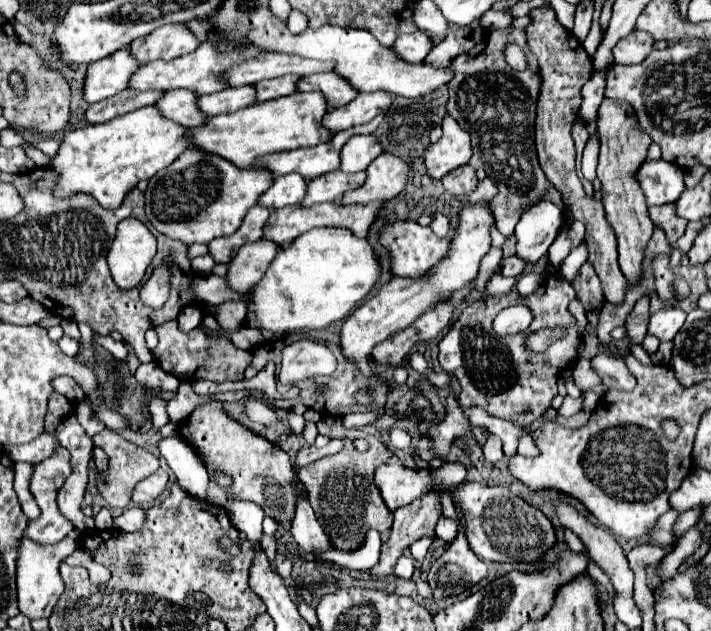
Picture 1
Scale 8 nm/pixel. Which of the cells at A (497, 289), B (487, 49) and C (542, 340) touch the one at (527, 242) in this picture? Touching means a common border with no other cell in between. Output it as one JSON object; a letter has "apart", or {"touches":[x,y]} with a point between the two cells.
{"A":"apart","B":{"touches":[537,202]},"C":"apart"}

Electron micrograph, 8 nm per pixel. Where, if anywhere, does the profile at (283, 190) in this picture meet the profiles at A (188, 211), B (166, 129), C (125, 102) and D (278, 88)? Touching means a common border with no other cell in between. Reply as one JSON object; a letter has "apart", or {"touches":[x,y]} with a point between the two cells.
{"A":{"touches":[267,190]},"B":"apart","C":"apart","D":"apart"}

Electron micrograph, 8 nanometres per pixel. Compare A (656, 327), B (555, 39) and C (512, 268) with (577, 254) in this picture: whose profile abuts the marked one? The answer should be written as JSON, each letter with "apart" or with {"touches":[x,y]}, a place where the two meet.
{"A":"apart","B":{"touches":[587,250]},"C":"apart"}

